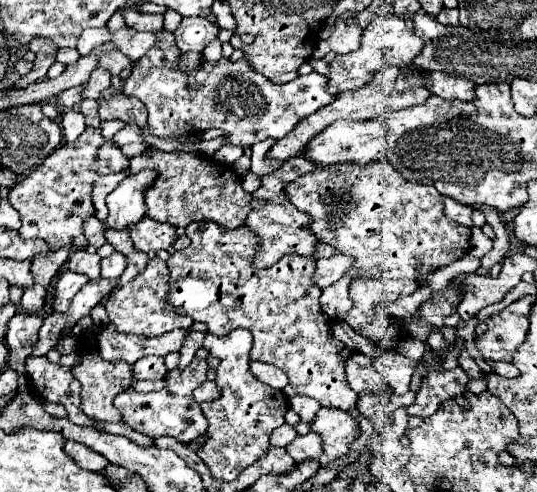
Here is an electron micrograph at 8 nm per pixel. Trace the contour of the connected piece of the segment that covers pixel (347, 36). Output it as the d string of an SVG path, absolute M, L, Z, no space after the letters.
M337 20L335 22L335 30L331 34L329 40L321 40L313 52L313 58L323 58L329 50L337 52L337 54L347 54L359 48L359 40L361 40L363 28L353 24L345 24L345 20Z

